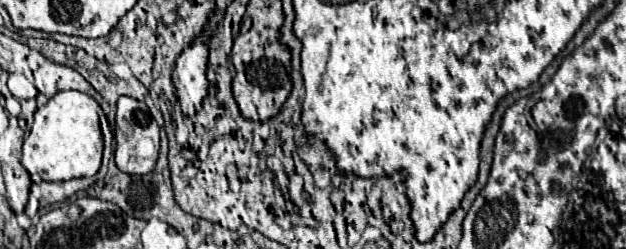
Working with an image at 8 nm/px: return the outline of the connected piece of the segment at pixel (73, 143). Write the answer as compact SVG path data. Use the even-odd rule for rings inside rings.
M77 90L55 94L45 106L37 108L29 136L23 142L21 164L41 176L41 180L59 182L93 176L101 168L103 138L99 123L101 108L91 96ZM31 164L31 166L29 166Z

